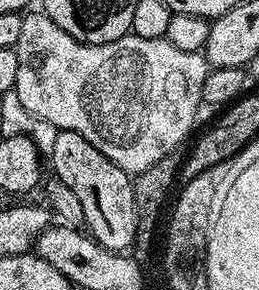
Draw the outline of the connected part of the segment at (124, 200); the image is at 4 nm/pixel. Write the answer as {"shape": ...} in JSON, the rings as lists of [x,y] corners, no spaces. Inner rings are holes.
{"shape":[[[74,131],[57,132],[55,146],[47,157],[47,163],[53,166],[55,178],[63,181],[63,185],[67,185],[67,189],[79,197],[84,226],[96,243],[108,251],[128,252],[137,236],[137,210],[130,172],[119,169],[119,165],[103,157],[103,153],[99,153],[99,149],[95,149],[87,137],[79,137],[79,133]]]}

